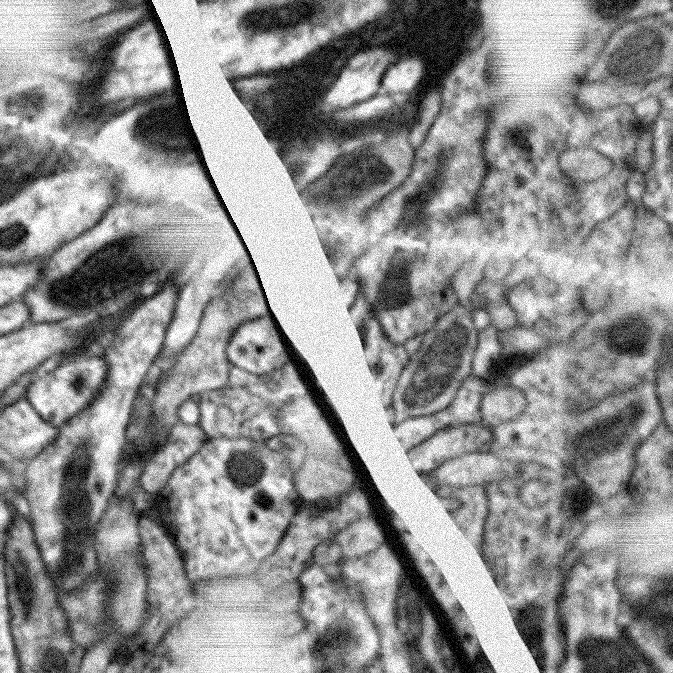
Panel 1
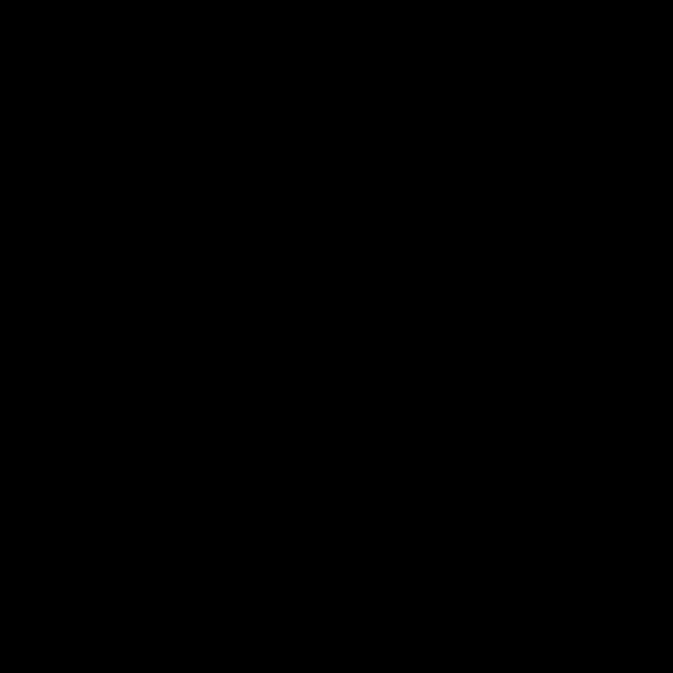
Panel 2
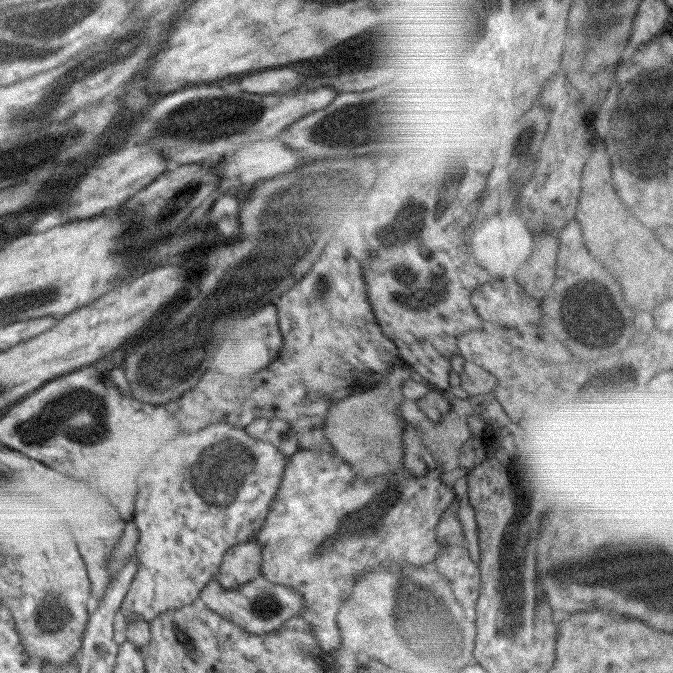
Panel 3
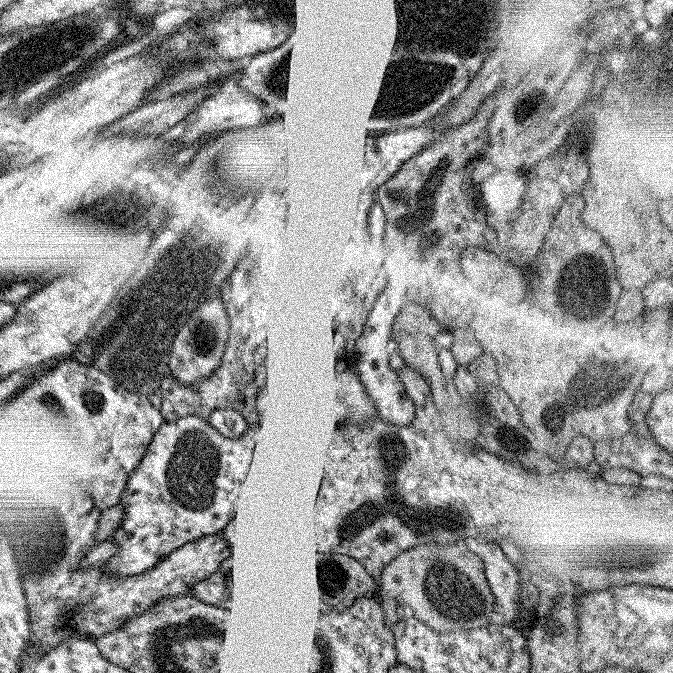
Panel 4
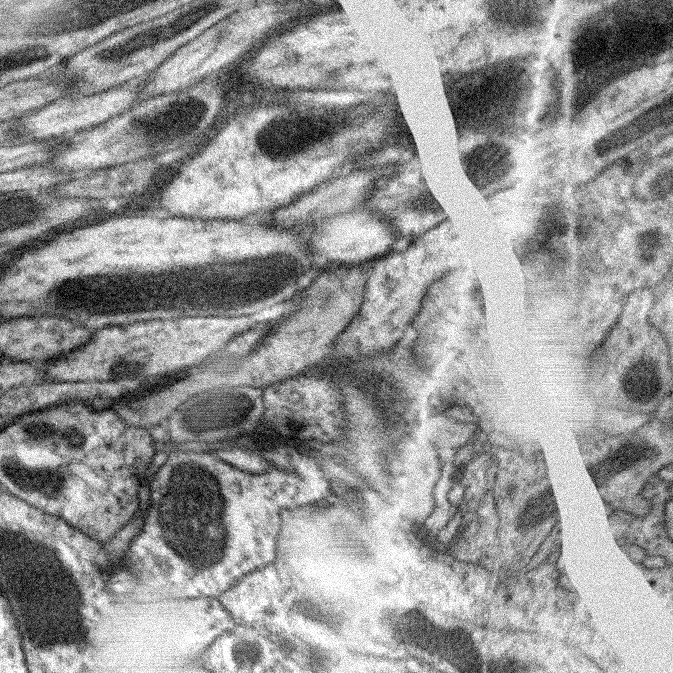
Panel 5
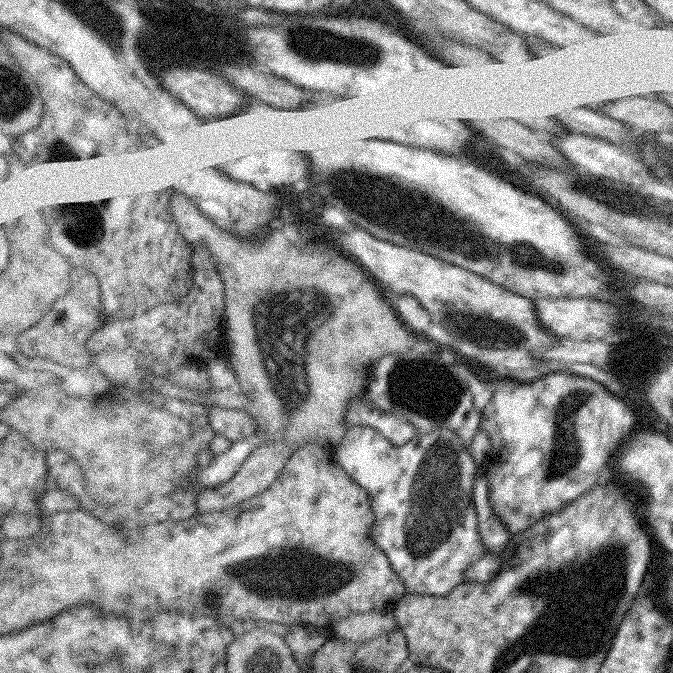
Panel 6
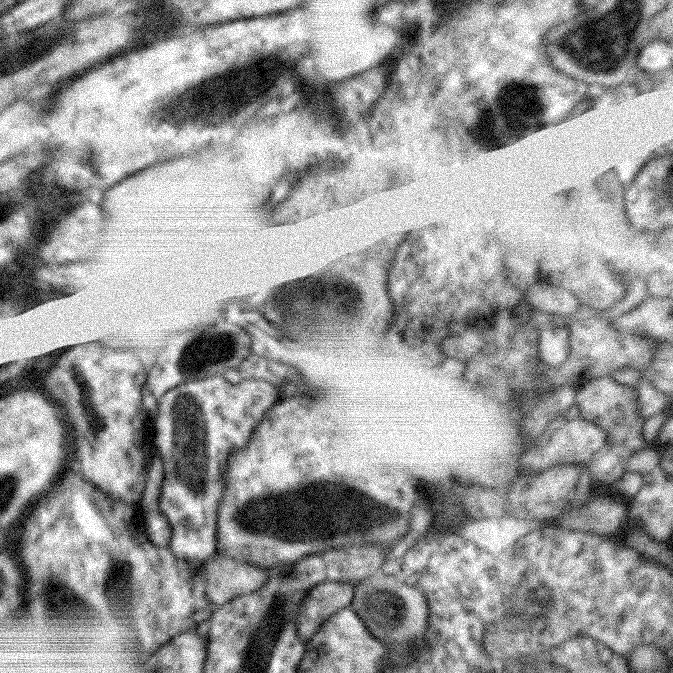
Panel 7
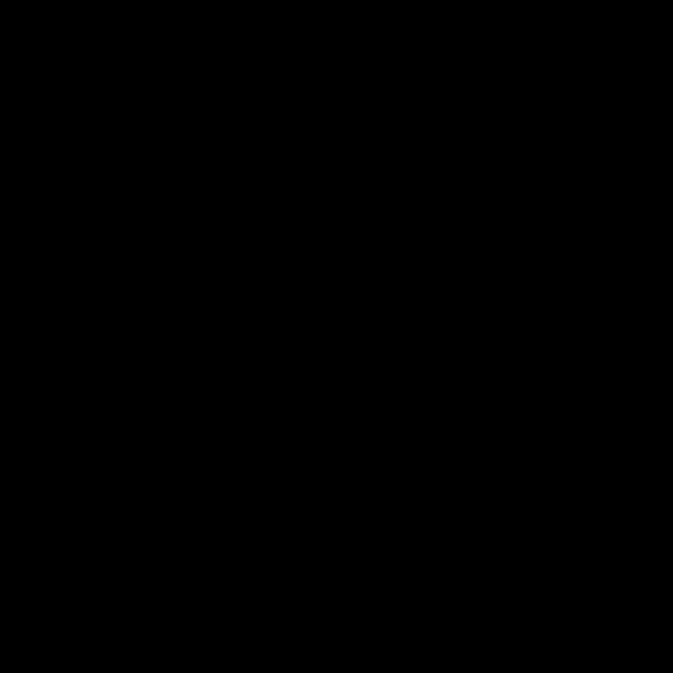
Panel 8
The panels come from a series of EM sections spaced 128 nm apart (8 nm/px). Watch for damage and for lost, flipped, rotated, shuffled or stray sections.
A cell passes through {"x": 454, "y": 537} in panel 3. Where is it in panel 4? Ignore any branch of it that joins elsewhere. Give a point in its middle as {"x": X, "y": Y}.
{"x": 501, "y": 574}

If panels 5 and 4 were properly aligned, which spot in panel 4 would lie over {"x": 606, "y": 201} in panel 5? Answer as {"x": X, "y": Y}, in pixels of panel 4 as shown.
{"x": 539, "y": 110}

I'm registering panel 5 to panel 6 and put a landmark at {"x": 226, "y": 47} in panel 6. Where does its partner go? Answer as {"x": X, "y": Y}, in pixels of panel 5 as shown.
{"x": 494, "y": 109}

